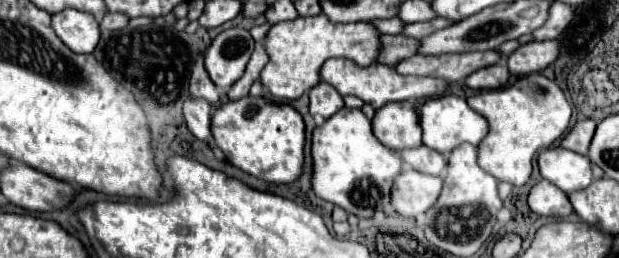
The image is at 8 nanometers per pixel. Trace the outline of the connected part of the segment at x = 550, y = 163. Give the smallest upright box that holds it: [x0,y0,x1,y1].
[537,147,593,195]

